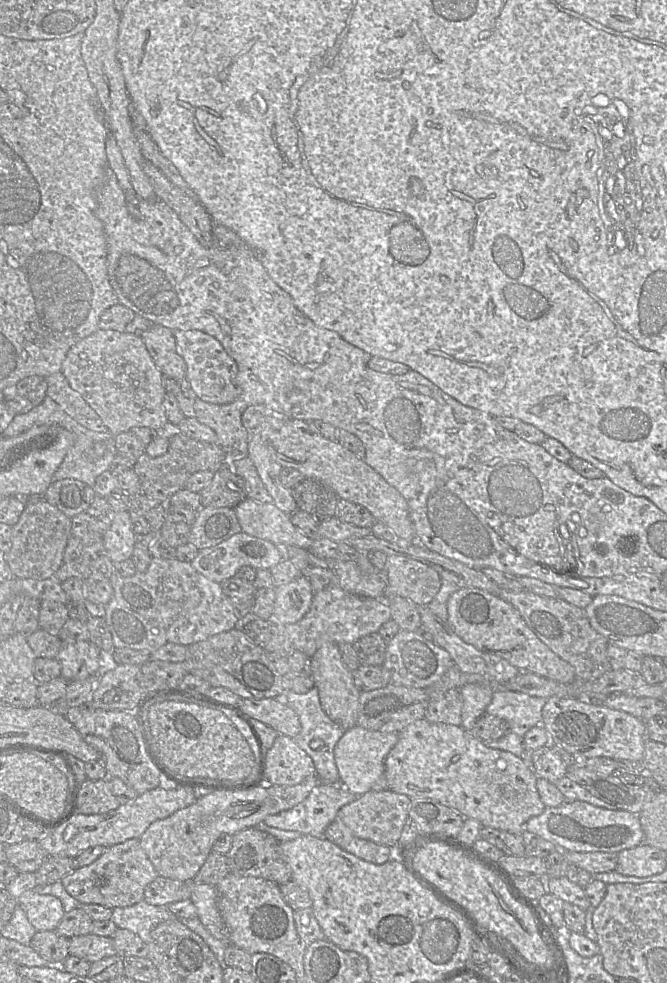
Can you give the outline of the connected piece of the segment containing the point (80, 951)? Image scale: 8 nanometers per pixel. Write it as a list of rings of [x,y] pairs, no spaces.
[[[92,933],[69,939],[69,955],[94,963],[103,958],[117,955],[112,937]]]

